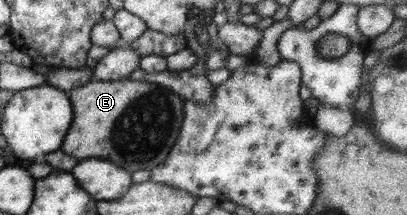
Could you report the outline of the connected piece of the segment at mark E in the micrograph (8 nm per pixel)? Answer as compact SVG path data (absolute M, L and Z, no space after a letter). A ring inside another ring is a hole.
M145 81L92 82L68 92L74 117L61 150L75 159L107 159L131 174L163 163L178 141L184 99L168 88Z

